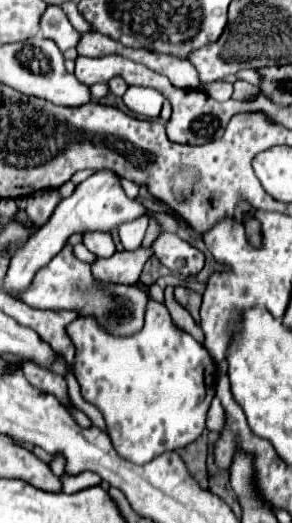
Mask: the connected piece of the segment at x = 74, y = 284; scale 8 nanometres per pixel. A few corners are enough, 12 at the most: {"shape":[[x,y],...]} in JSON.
{"shape":[[63,248],[19,296],[31,308],[79,310],[113,336],[143,328],[137,284],[99,284]]}

